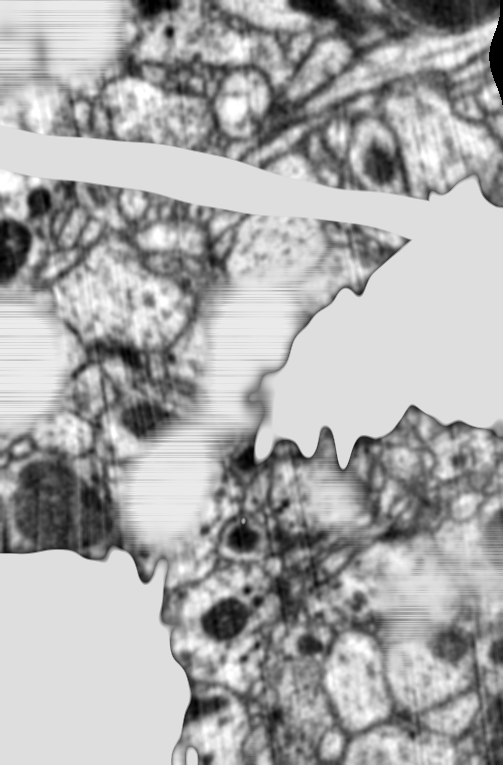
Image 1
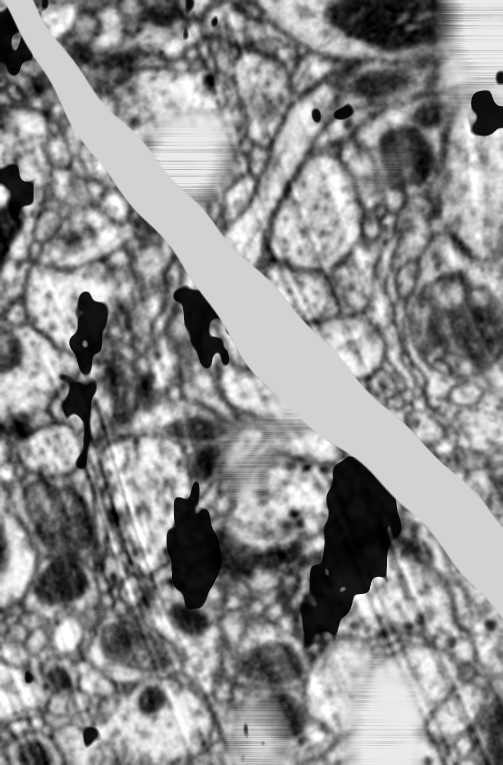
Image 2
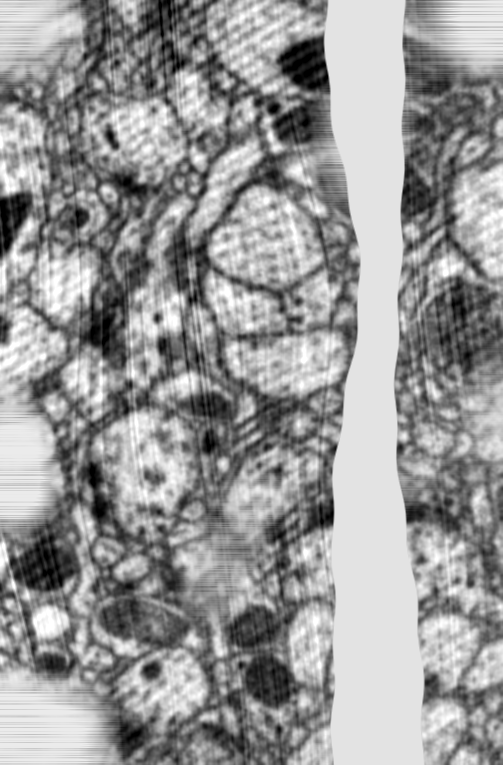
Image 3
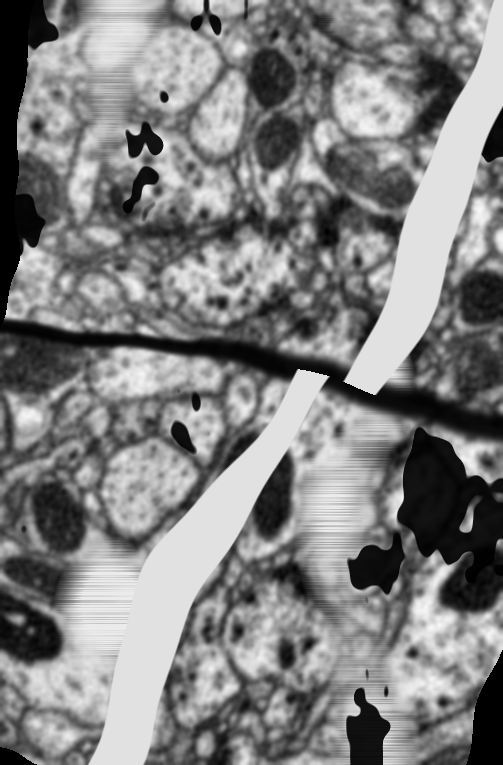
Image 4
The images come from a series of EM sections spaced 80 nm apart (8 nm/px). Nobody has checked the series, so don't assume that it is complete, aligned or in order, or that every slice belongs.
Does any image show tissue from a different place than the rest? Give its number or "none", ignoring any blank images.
none

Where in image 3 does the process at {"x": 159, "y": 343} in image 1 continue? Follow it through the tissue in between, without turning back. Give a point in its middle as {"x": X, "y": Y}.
{"x": 64, "y": 282}

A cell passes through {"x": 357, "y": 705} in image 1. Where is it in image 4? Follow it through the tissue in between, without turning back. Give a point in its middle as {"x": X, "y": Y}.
{"x": 217, "y": 125}

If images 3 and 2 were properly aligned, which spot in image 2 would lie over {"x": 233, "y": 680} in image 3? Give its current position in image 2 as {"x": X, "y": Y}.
{"x": 234, "y": 717}

